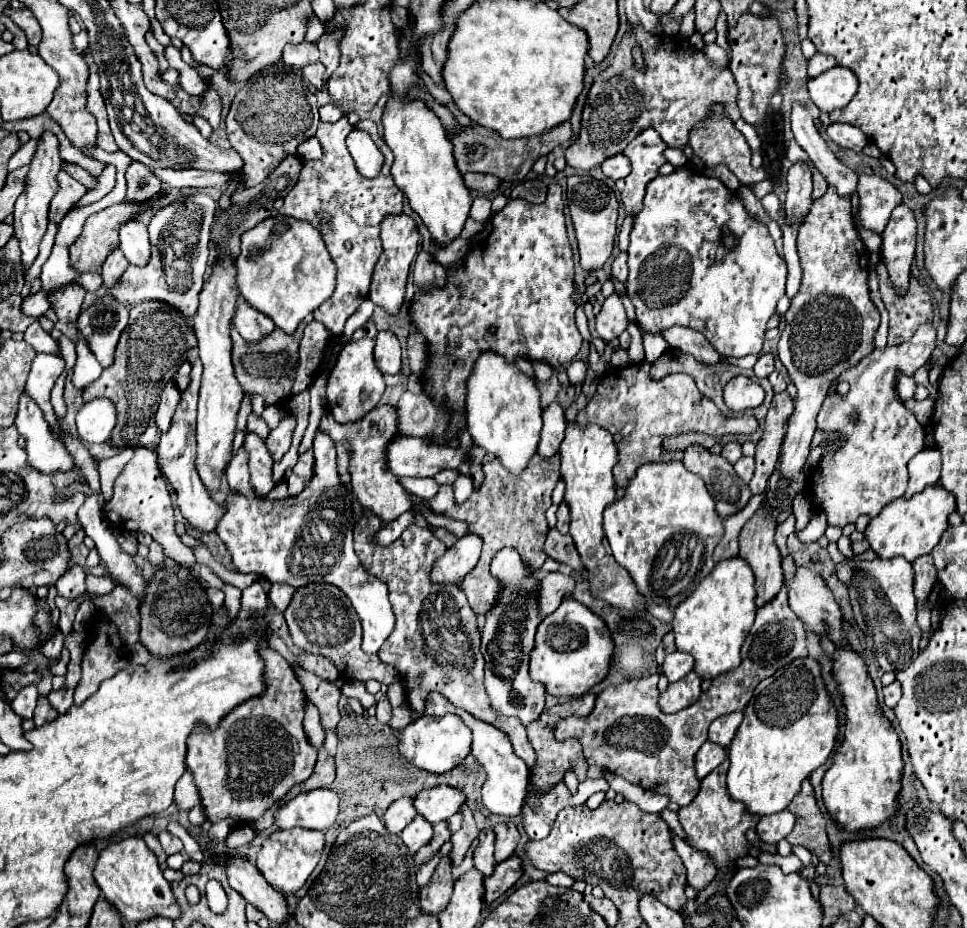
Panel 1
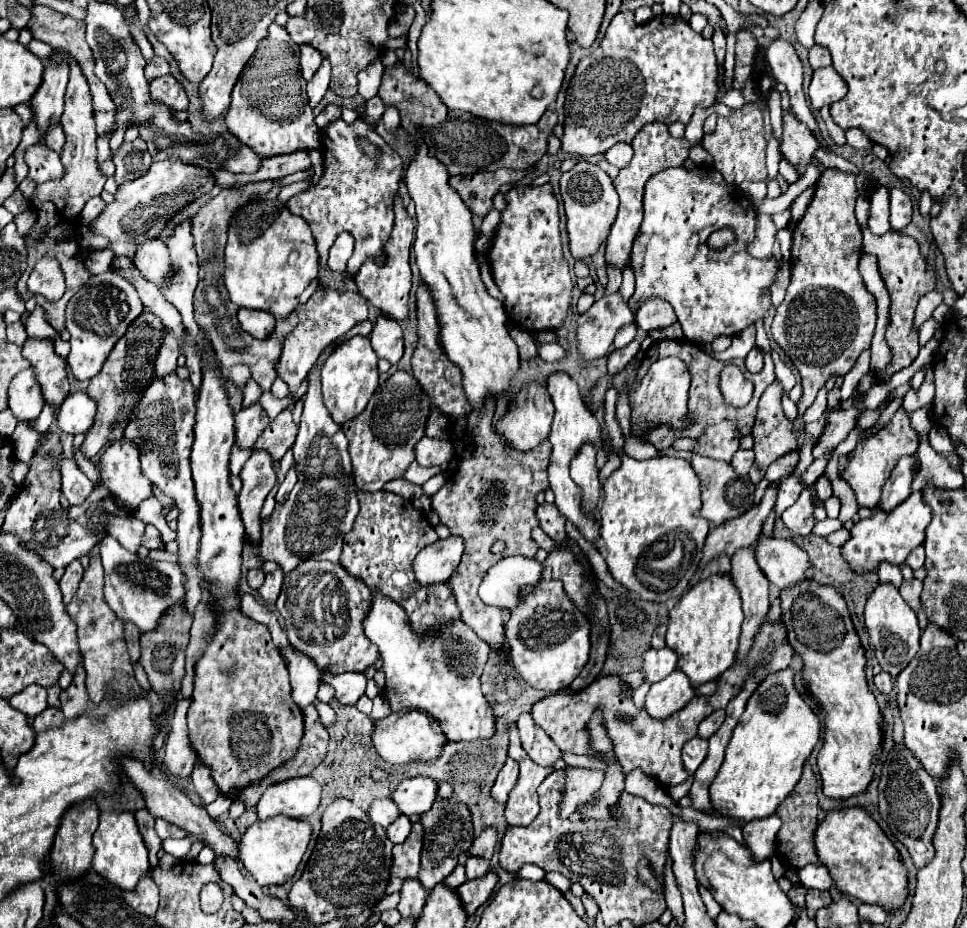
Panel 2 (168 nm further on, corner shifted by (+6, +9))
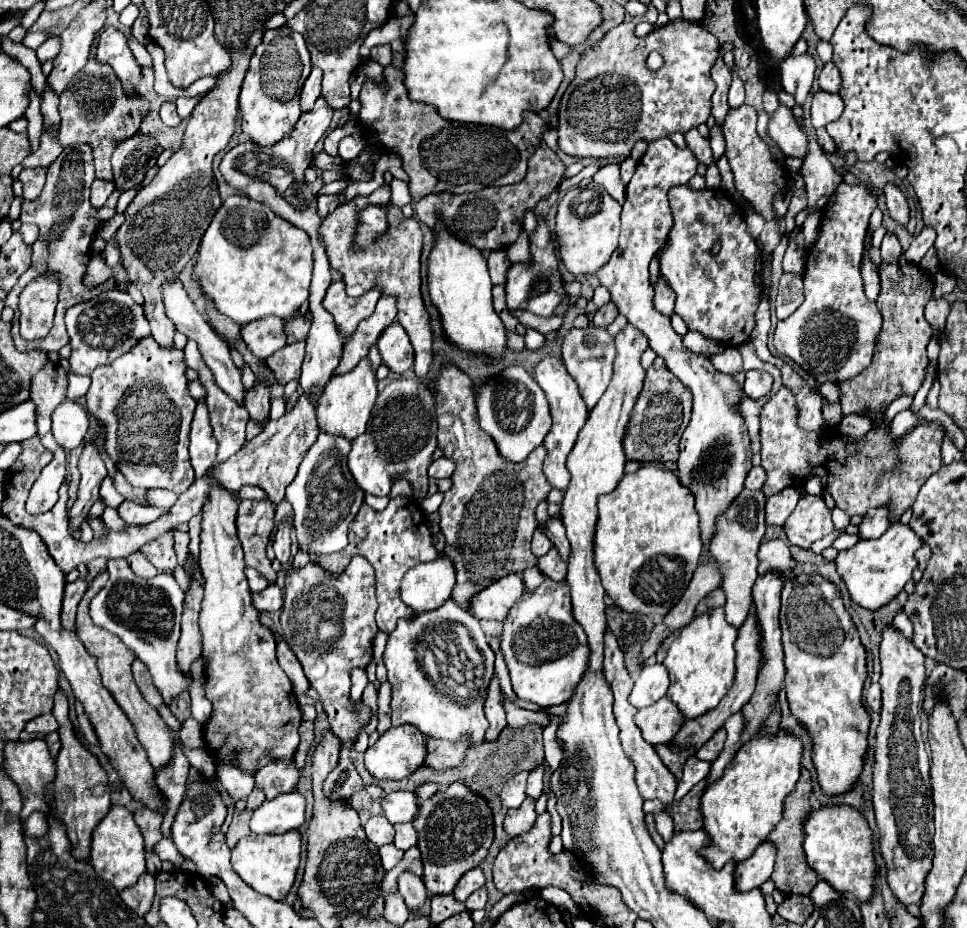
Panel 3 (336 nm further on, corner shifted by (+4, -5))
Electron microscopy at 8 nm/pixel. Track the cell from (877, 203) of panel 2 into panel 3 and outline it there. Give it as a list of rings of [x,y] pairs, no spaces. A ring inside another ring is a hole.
[[[886,232],[886,234],[884,234],[880,252],[882,252],[882,260],[886,260],[886,262],[892,262],[892,260],[896,260],[896,258],[900,256],[902,246],[900,246],[898,238],[896,238],[892,232]]]

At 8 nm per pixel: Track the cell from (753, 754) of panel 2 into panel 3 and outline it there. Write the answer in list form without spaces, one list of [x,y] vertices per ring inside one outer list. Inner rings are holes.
[[[782,726],[774,736],[758,734],[736,752],[736,756],[726,764],[724,774],[704,790],[704,828],[714,846],[706,848],[702,856],[706,856],[716,870],[720,870],[728,860],[736,860],[736,886],[740,892],[762,886],[772,874],[776,848],[768,836],[778,820],[782,820],[784,800],[794,792],[800,778],[802,750],[802,740]]]

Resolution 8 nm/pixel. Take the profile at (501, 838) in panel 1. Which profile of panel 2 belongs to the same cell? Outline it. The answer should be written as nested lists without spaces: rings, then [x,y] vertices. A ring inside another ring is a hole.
[[[488,828],[488,832],[482,832],[482,836],[476,838],[476,842],[468,850],[468,854],[490,860],[492,858],[492,852],[494,852],[494,846],[496,846],[496,830]]]

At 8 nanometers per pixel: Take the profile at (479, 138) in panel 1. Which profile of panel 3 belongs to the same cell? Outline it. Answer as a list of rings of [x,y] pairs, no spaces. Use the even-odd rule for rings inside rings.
[[[388,66],[384,68],[388,90],[382,92],[374,82],[366,80],[360,92],[360,118],[378,134],[382,146],[404,158],[404,170],[410,176],[410,194],[418,202],[430,192],[452,192],[466,194],[478,192],[486,186],[516,184],[526,176],[526,162],[532,152],[542,144],[542,134],[548,130],[548,122],[538,114],[530,112],[526,120],[512,132],[494,126],[450,122],[436,114],[428,104],[410,100],[404,86],[404,72]],[[424,112],[428,122],[420,122],[418,114]],[[528,150],[528,154],[526,154]]]

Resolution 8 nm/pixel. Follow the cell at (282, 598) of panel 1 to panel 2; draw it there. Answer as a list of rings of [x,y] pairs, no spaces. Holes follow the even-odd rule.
[[[276,570],[276,572],[270,572],[266,574],[266,580],[264,584],[258,588],[258,594],[264,602],[268,604],[274,604],[278,594],[280,594],[280,588],[282,588],[282,578],[284,578],[284,572],[282,570]]]

